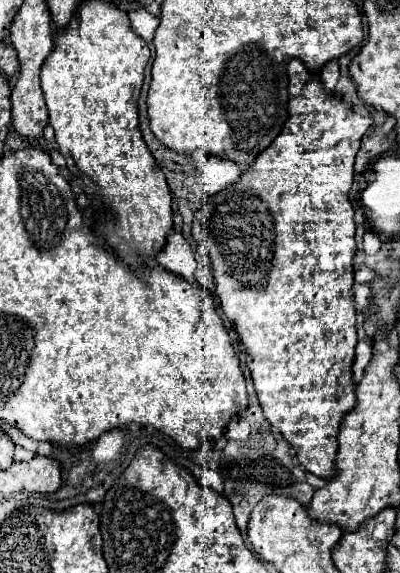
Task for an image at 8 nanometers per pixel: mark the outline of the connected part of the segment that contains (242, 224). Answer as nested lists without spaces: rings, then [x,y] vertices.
[[[293,59],[287,64],[289,76],[289,123],[285,123],[285,131],[257,157],[253,167],[247,167],[241,179],[229,187],[229,191],[221,191],[221,195],[213,195],[213,199],[205,199],[201,209],[195,213],[193,219],[193,233],[205,233],[207,239],[207,255],[215,275],[215,295],[221,301],[223,313],[233,321],[233,329],[237,331],[241,345],[247,353],[247,367],[251,369],[251,377],[255,381],[255,391],[261,403],[261,409],[285,441],[295,449],[299,463],[313,475],[323,479],[335,477],[335,457],[337,457],[337,433],[339,423],[347,411],[355,405],[355,385],[353,385],[353,361],[355,361],[355,345],[357,345],[357,329],[355,329],[355,301],[353,301],[353,255],[357,253],[355,247],[355,223],[353,223],[353,207],[349,201],[349,189],[353,183],[353,163],[359,151],[359,143],[363,133],[371,125],[369,115],[361,115],[349,109],[343,101],[335,99],[333,93],[327,93],[321,87],[319,75],[309,75],[309,69],[299,61]]]

